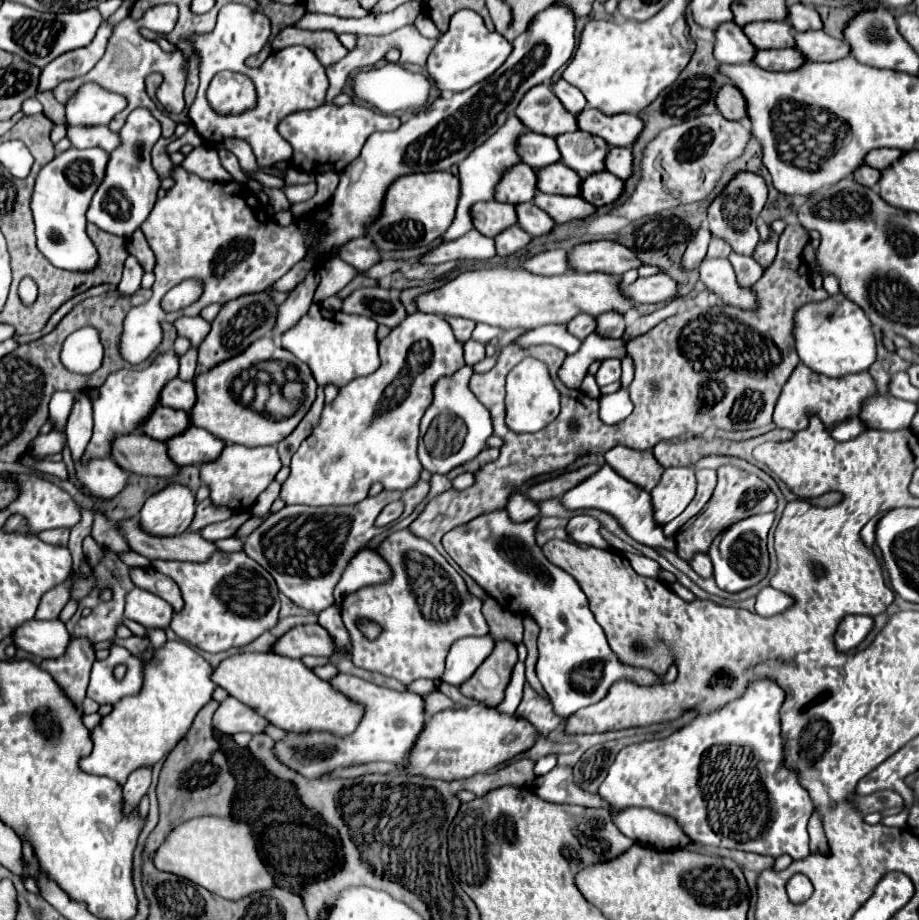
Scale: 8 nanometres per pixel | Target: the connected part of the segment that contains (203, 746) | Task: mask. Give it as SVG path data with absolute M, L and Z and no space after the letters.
M209 700L195 716L187 736L171 750L159 774L159 824L147 840L147 854L153 846L161 846L165 836L179 824L199 816L231 816L235 798L235 778L229 770L227 756L221 752L219 742L213 738L213 714L219 708L217 700Z

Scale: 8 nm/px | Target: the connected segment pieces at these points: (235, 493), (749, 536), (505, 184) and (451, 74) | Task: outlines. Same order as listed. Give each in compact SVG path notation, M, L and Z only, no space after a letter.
M225 446L225 452L219 460L201 466L201 480L209 488L209 498L217 508L247 508L257 496L275 480L275 474L281 470L281 458L275 446L245 448L245 446Z
M757 514L753 518L745 518L731 528L727 528L719 540L715 540L709 556L715 562L715 580L717 586L727 592L741 592L759 584L769 570L769 552L767 552L767 532L773 524L775 514Z
M517 164L517 168L511 168L503 176L501 184L497 186L495 200L517 206L523 202L531 202L537 194L539 194L537 172L533 168L529 168L527 164Z
M459 10L451 18L449 30L439 38L437 48L433 48L427 60L427 72L435 78L441 92L461 92L491 76L507 60L511 50L511 42L499 32L489 32L477 12Z

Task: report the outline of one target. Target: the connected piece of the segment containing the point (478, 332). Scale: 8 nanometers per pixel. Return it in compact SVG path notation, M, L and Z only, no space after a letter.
M477 324L475 326L475 330L473 330L473 338L477 340L477 342L481 342L481 344L487 344L489 340L493 340L495 336L501 336L503 332L499 330L499 328L493 328L493 326L489 326L489 324Z

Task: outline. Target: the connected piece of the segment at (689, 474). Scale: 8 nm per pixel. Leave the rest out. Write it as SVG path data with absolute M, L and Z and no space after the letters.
M667 468L659 484L651 490L653 516L659 526L665 526L679 516L695 496L693 468Z

